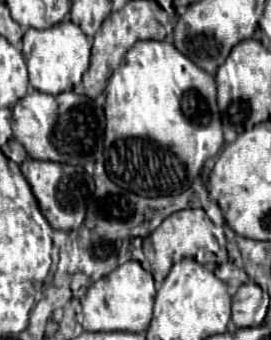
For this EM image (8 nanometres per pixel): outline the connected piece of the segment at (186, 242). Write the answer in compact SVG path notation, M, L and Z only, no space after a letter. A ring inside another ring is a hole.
M182 209L178 213L172 213L170 217L166 217L162 221L162 225L144 239L144 245L142 245L144 255L146 255L146 259L152 265L152 275L154 275L156 287L160 287L162 281L166 279L166 275L168 275L172 263L174 263L174 255L176 255L178 247L180 247L180 255L182 257L192 257L200 264L205 264L206 261L218 261L218 263L221 260L227 261L226 250L223 247L224 239L220 239L223 235L223 226L216 226L212 223L206 217L204 209ZM216 237L219 237L221 246L218 244ZM220 249L222 250L220 251Z

